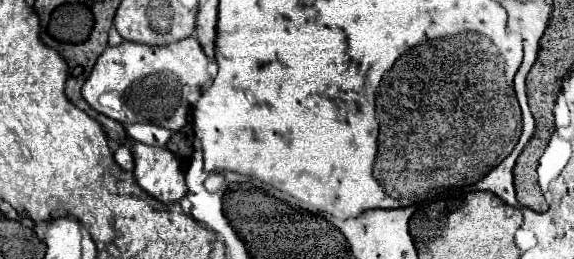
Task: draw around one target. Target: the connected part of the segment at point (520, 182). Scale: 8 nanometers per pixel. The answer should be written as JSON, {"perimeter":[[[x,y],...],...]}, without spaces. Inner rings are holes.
{"perimeter":[[[525,145],[523,153],[515,163],[515,191],[521,207],[529,207],[533,211],[545,211],[549,205],[537,185],[537,165],[543,149],[535,149],[535,145]]]}

